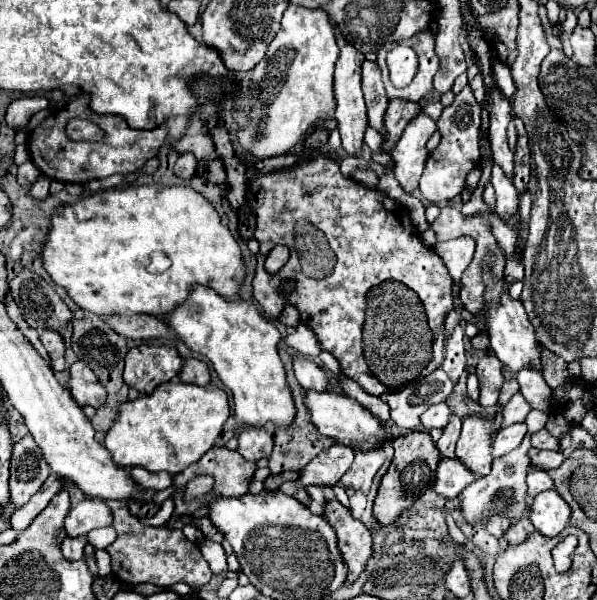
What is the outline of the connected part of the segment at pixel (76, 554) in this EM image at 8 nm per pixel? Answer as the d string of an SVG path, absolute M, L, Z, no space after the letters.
M65 537L63 543L61 543L61 551L63 551L63 557L65 559L71 559L71 561L79 561L85 557L83 553L83 547L85 547L85 537Z

